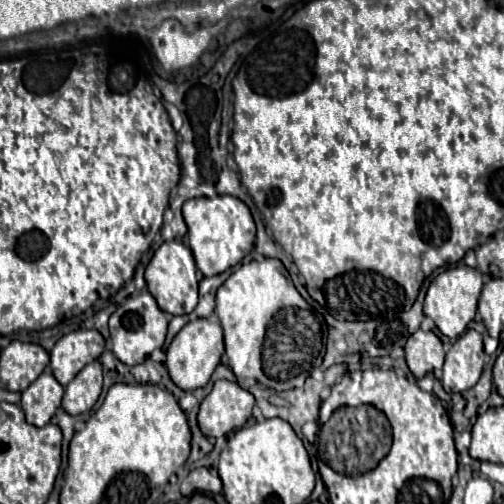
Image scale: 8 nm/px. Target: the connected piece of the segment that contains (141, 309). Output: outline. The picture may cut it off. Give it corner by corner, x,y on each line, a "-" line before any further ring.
137,292
137,294
129,296
121,306
117,306
117,310
109,318
113,354
123,364
129,364
129,366
145,362
145,358
155,348
163,348
165,334
167,334
167,324
169,322
165,318
165,314
161,312
161,308
157,308
157,302
153,300
153,296
149,296
149,292

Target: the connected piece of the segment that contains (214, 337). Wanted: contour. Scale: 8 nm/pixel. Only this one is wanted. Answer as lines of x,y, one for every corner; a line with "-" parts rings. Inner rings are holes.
197,318
193,322
187,322
181,332
173,338
169,350
167,350
167,360
165,366
169,370
171,380
181,388
181,390
195,390
203,388
217,364
221,362
225,348
223,348
223,328
215,318

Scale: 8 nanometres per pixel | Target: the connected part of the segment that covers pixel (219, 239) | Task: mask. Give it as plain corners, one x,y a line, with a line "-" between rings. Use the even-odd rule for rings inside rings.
235,196
193,198
183,204
183,218
189,228
189,248
193,250
195,264
203,276
217,276
227,268
241,262
255,242
255,222
245,202

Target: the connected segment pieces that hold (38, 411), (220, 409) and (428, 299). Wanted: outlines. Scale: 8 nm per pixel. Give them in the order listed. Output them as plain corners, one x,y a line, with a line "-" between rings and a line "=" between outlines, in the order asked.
43,372
25,392
21,400
21,408
27,416
27,422
33,426
49,424
51,416
61,406
63,386
55,380
51,372
=
217,380
211,394
201,402
197,424
205,436
219,438
245,426
255,398
235,382
=
469,266
447,268
445,272
437,274
429,284
429,290
423,302
425,316
429,316
437,324
437,328
451,340
459,338
467,330
467,324
477,314
477,300
481,294
481,284
483,284
483,276
477,268
469,268

